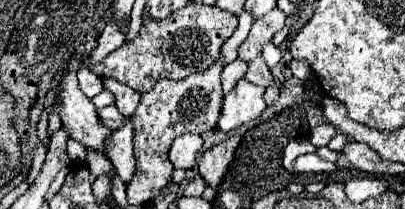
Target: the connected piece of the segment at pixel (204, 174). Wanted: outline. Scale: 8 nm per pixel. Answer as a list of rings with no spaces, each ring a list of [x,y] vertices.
[[[231,136],[225,142],[213,146],[211,150],[207,150],[201,156],[199,174],[201,174],[201,178],[205,180],[207,186],[217,188],[223,182],[223,178],[225,178],[225,174],[229,170],[229,164],[233,160],[233,154],[235,154],[235,150],[239,146],[239,142],[241,142],[241,136]]]

